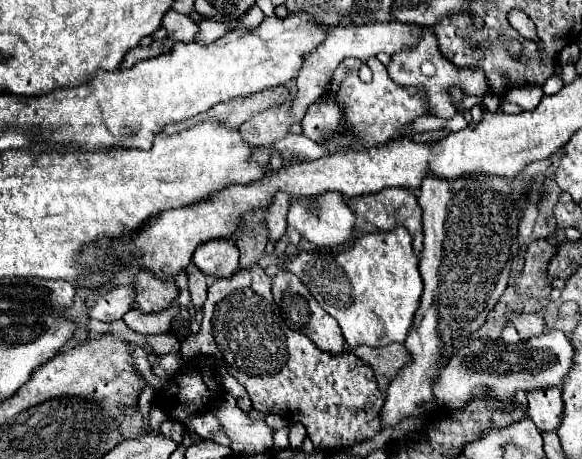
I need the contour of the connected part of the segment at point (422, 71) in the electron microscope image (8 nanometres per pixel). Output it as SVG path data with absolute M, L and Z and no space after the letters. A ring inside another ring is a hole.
M423 31L423 39L417 47L399 51L391 57L387 65L389 77L399 85L415 85L425 87L425 93L429 95L429 113L435 117L453 117L457 113L457 105L453 103L449 89L459 87L465 94L484 96L490 93L487 77L479 69L459 69L449 59L445 59L437 47L437 37L431 31Z

